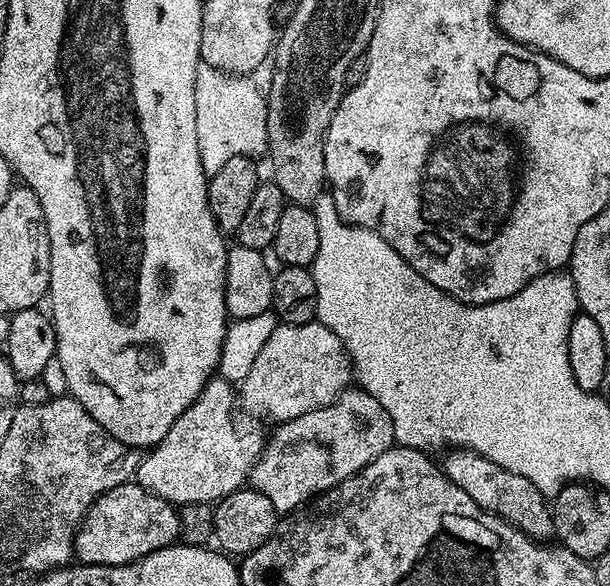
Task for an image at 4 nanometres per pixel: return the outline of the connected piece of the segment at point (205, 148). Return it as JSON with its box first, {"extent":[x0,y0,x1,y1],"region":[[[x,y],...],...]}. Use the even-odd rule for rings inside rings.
{"extent":[194,63,268,174],"region":[[[201,63],[194,86],[194,114],[198,130],[198,154],[205,173],[211,174],[235,156],[260,158],[268,150],[268,102],[262,88],[247,75],[229,75]]]}

